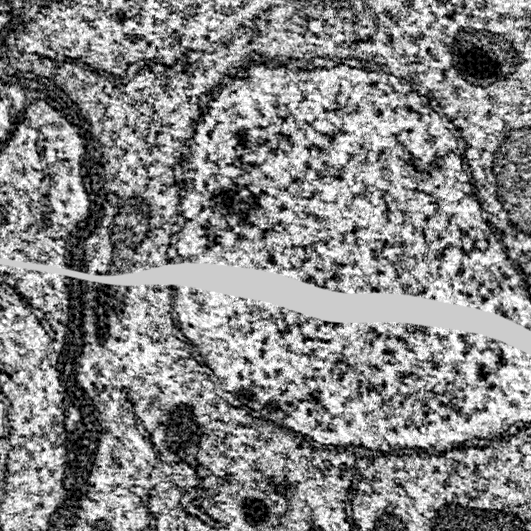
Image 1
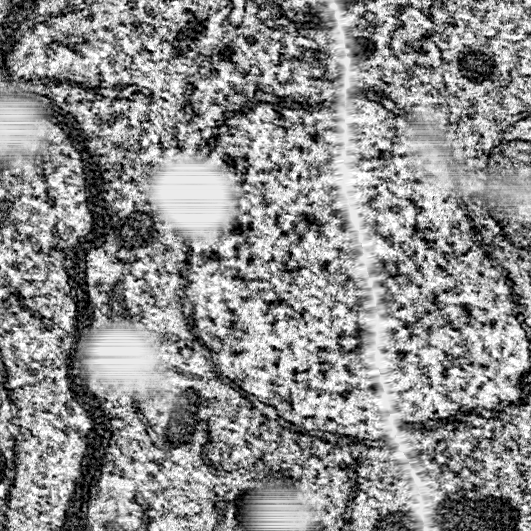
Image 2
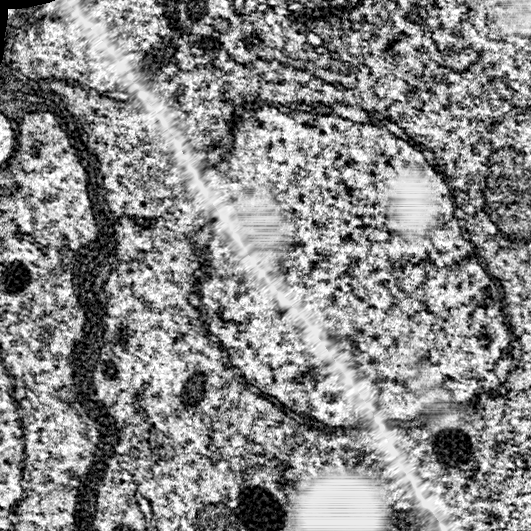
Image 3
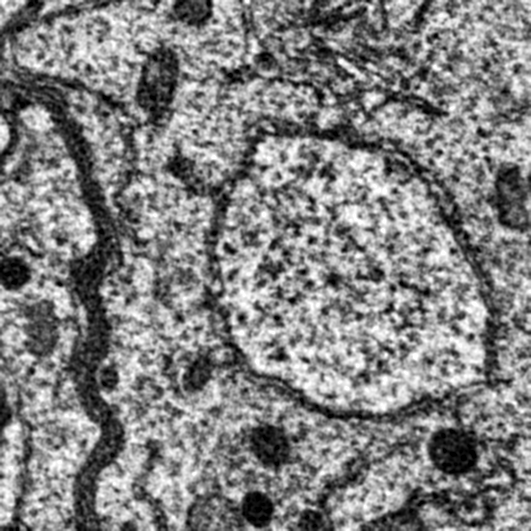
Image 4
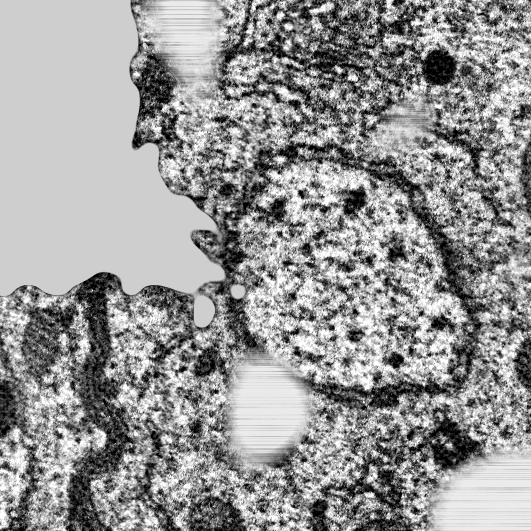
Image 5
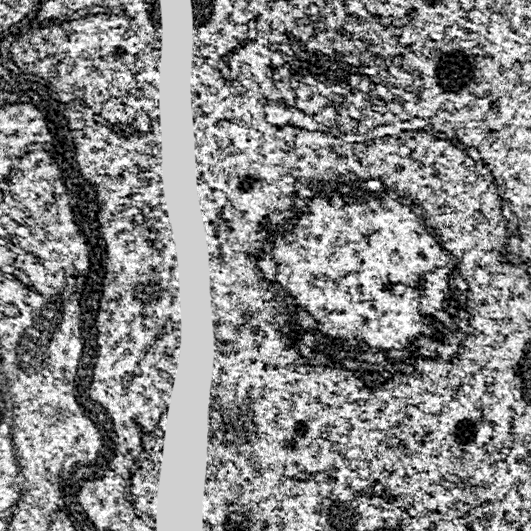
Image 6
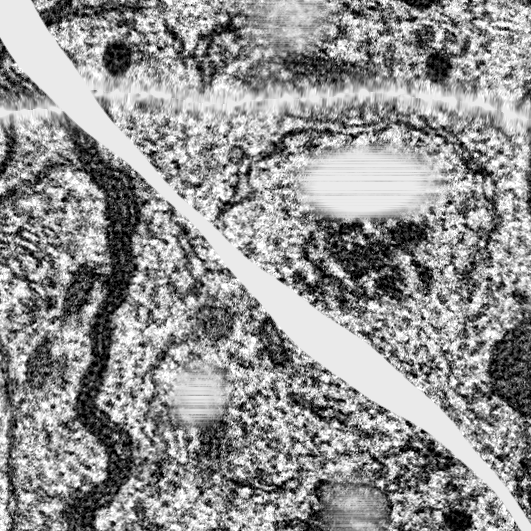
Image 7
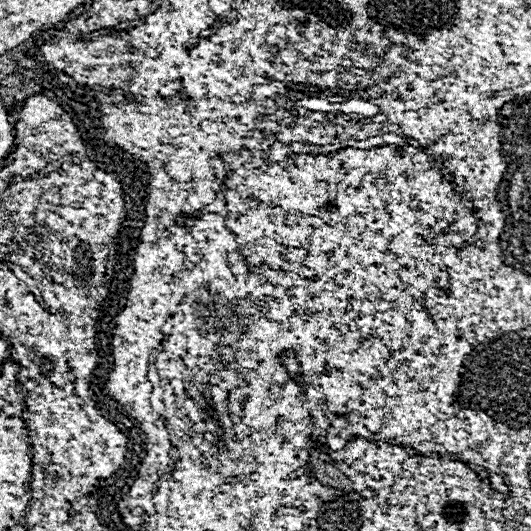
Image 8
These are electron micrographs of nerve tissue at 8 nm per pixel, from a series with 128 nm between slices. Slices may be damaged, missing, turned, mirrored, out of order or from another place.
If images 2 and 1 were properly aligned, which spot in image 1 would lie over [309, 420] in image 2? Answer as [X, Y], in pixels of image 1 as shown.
[307, 422]

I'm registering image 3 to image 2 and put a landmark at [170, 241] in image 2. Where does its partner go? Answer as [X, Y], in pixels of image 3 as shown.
[172, 239]

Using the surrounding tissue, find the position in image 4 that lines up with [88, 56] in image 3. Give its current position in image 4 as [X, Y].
[83, 53]

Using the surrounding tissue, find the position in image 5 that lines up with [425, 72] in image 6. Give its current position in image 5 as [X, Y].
[408, 72]

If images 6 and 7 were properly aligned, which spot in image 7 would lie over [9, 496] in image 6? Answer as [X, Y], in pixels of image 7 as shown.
[4, 518]

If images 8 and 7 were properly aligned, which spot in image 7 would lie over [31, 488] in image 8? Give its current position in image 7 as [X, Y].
[13, 510]

